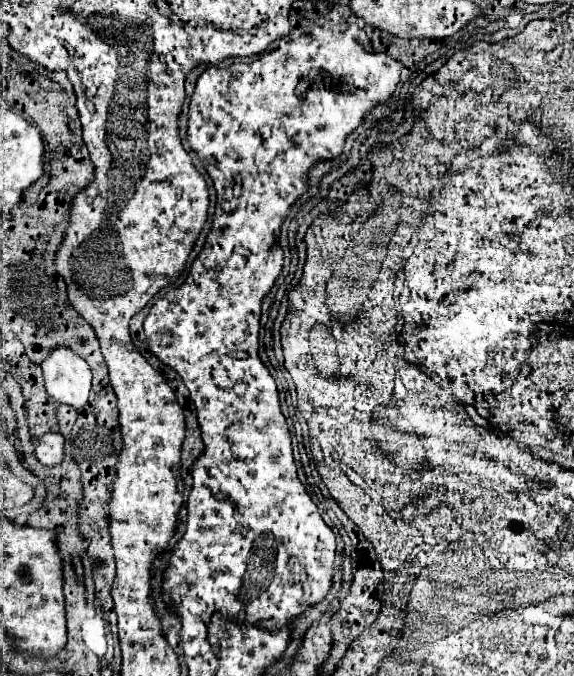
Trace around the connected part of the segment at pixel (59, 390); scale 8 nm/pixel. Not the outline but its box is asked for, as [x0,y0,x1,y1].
[42,348,92,410]

